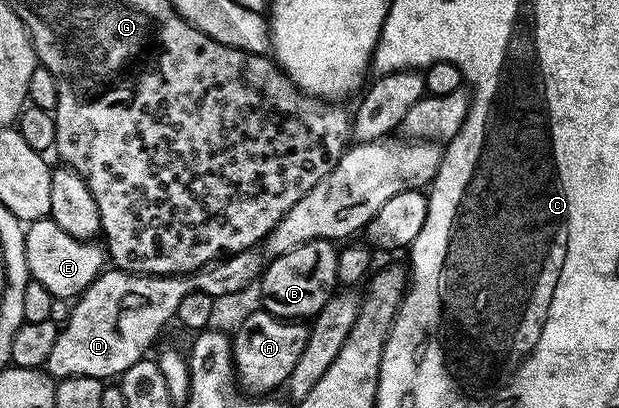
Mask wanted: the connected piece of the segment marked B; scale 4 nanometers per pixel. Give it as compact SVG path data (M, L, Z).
M311 239L308 243L299 243L294 249L275 256L272 264L265 266L262 278L259 280L260 303L263 310L269 311L271 315L277 315L279 319L289 321L308 321L317 315L327 305L337 290L336 270L338 269L338 247L335 242L326 239Z

